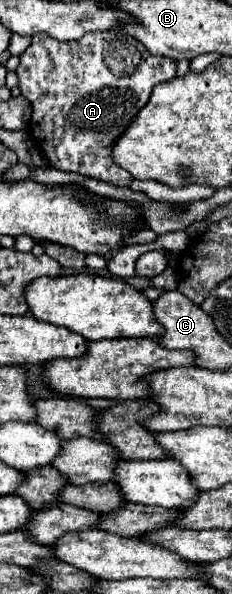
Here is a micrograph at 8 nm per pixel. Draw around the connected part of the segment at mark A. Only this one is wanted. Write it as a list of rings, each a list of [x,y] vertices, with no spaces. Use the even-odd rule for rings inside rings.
[[[39,32],[33,36],[31,46],[21,54],[21,64],[17,66],[19,90],[33,106],[33,138],[39,142],[51,166],[65,172],[99,178],[117,186],[129,186],[129,180],[133,178],[125,170],[117,168],[111,158],[109,142],[115,142],[123,128],[147,104],[153,86],[173,80],[175,72],[177,68],[173,60],[149,54],[139,40],[121,32],[87,32],[81,40],[73,42],[59,42],[49,34]]]

